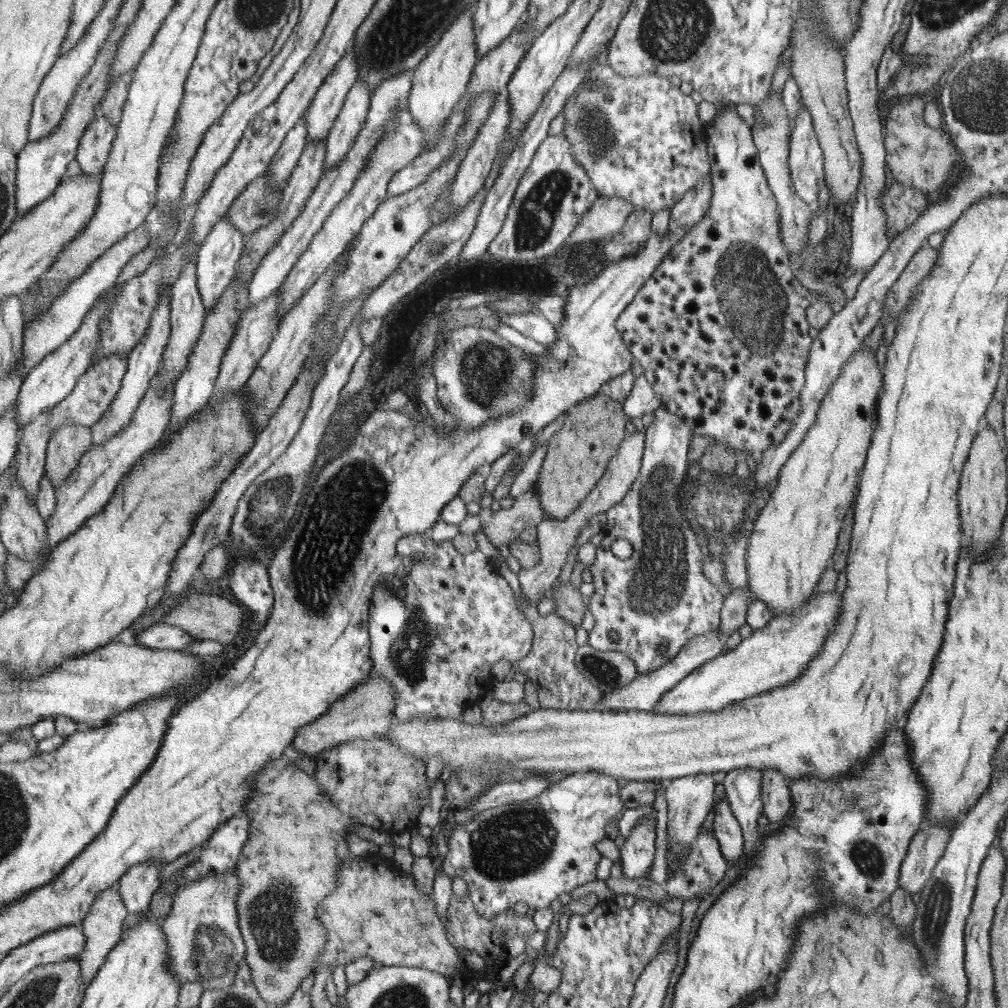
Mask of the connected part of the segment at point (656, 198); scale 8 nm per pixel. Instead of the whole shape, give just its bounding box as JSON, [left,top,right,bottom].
[561,61,712,215]

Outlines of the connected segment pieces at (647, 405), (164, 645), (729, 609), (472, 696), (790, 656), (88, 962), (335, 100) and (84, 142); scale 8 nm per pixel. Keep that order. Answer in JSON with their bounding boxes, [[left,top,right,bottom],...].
[[622,374,662,422],[135,623,192,651],[720,588,757,636],[370,532,534,722],[652,590,842,715],[80,884,129,989],[307,46,359,144],[75,113,117,175]]

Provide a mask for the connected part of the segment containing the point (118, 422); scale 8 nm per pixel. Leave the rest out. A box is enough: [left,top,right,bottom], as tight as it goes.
[91,289,171,445]

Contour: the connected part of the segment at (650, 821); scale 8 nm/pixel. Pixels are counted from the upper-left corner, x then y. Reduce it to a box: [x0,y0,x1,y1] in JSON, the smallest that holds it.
[621,811,657,879]

